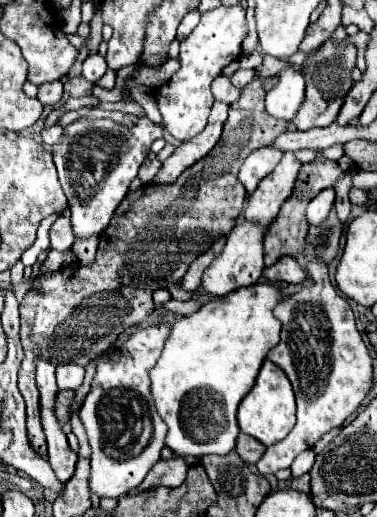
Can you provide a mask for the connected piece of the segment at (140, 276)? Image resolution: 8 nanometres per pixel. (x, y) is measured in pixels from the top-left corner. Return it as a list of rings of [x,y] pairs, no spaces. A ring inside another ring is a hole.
[[[259,79],[251,81],[251,85],[245,85],[245,87],[241,89],[241,99],[235,101],[235,103],[229,107],[229,119],[225,121],[223,135],[221,135],[219,143],[211,149],[211,153],[209,153],[207,157],[203,157],[203,159],[199,159],[195,165],[191,165],[191,167],[189,167],[175,183],[171,183],[171,185],[151,185],[151,183],[149,183],[149,185],[141,185],[139,189],[127,193],[127,197],[121,201],[119,209],[115,211],[115,217],[111,219],[111,225],[109,225],[109,227],[103,231],[103,235],[99,237],[99,250],[97,251],[95,265],[90,265],[84,269],[80,263],[77,263],[77,265],[71,265],[77,266],[74,270],[73,267],[61,267],[53,273],[45,275],[39,274],[32,282],[31,291],[25,295],[25,299],[23,299],[21,305],[19,305],[19,311],[21,311],[21,343],[23,343],[23,349],[25,349],[25,359],[23,359],[23,365],[21,365],[21,369],[19,369],[19,391],[21,391],[21,395],[23,395],[25,403],[27,403],[27,433],[29,433],[29,437],[31,437],[31,445],[35,445],[35,449],[39,449],[39,453],[43,453],[43,457],[47,455],[47,445],[45,445],[45,433],[43,433],[43,429],[41,429],[41,415],[39,415],[39,413],[41,413],[41,405],[39,405],[39,391],[37,391],[35,379],[36,355],[33,347],[35,347],[35,345],[41,345],[43,357],[47,357],[53,365],[77,363],[77,365],[85,367],[95,355],[99,355],[99,353],[103,353],[105,349],[109,349],[109,347],[117,341],[117,337],[119,337],[121,333],[125,333],[125,331],[129,331],[131,327],[143,323],[143,321],[151,315],[151,311],[153,311],[153,307],[155,307],[155,305],[153,305],[153,299],[151,299],[151,293],[153,293],[155,289],[159,289],[159,287],[165,287],[165,289],[177,287],[179,279],[185,275],[185,271],[187,271],[187,267],[191,265],[191,261],[195,261],[199,255],[203,255],[207,249],[211,249],[211,245],[213,245],[219,237],[229,235],[229,231],[231,231],[233,225],[237,223],[237,219],[239,219],[239,215],[241,215],[241,211],[243,211],[243,205],[245,205],[245,201],[247,201],[247,191],[245,191],[245,187],[243,187],[243,185],[239,183],[239,179],[237,179],[237,173],[239,173],[241,163],[243,163],[245,157],[247,157],[249,153],[253,153],[255,149],[267,147],[267,145],[277,137],[277,133],[285,131],[285,127],[287,127],[287,121],[279,121],[279,119],[271,117],[271,115],[265,111],[265,91],[263,91],[261,81],[259,81]]]

